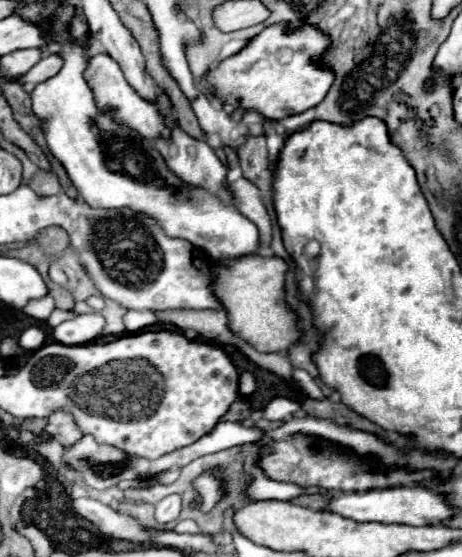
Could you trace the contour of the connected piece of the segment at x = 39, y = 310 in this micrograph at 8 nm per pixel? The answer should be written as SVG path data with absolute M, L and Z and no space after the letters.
M45 296L45 298L41 298L41 300L31 300L31 302L27 304L27 308L25 308L25 314L33 316L35 320L45 322L45 320L51 316L53 310L55 310L53 298L51 298L51 296Z

